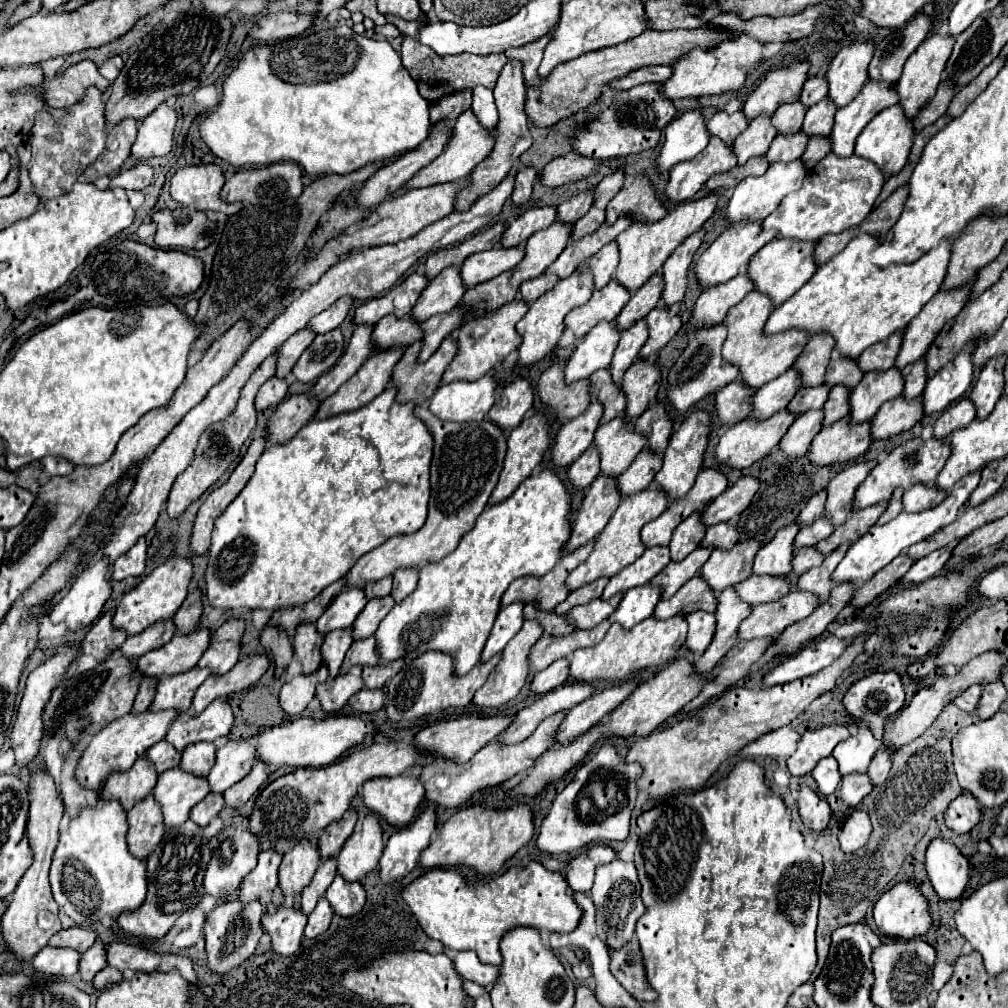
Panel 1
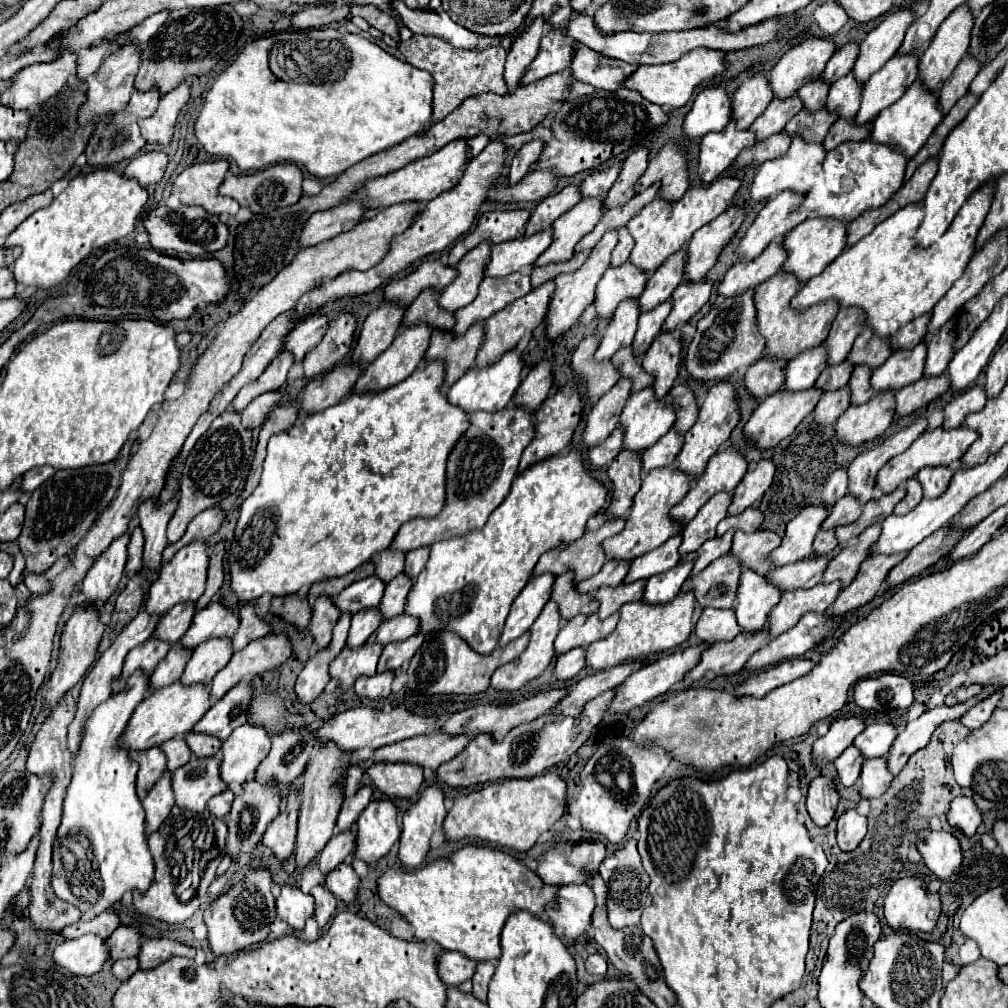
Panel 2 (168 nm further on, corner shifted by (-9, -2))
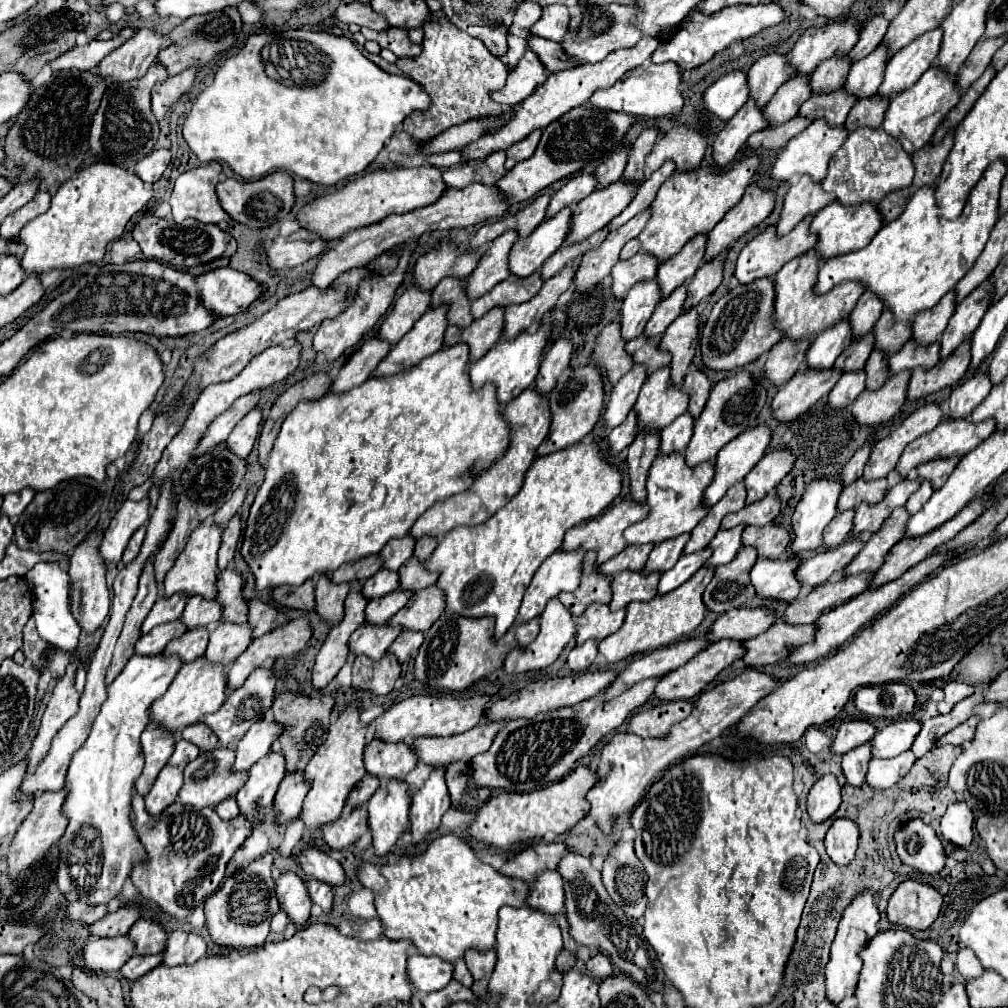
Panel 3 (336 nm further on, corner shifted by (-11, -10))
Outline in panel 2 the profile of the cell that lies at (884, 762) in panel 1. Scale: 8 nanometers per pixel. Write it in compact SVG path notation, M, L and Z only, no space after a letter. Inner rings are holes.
M984 688L982 694L978 698L974 698L974 702L964 702L962 706L936 706L932 710L926 710L922 716L918 716L916 720L908 722L906 724L906 730L900 732L888 752L888 758L886 758L886 766L890 770L892 776L898 776L898 772L906 766L908 758L924 748L932 736L932 732L938 728L938 724L942 724L944 720L950 720L950 718L960 718L964 716L976 702L984 700L992 690L990 688Z

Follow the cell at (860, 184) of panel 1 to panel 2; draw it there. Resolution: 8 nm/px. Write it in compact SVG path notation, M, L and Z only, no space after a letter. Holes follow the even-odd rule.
M870 140L844 142L826 154L826 160L822 166L824 172L816 180L814 188L804 196L800 210L810 210L812 216L834 218L834 220L850 224L866 210L870 208L876 210L892 198L892 194L904 182L906 162L908 162L906 156L898 154L896 150L888 146L872 144Z

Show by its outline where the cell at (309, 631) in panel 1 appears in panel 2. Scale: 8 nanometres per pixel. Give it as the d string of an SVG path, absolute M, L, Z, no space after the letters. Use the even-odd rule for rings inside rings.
M322 596L322 598L318 598L314 602L312 620L310 620L310 632L312 632L314 642L318 644L320 650L324 650L330 644L332 630L334 630L338 618L340 618L338 608L334 606L334 602L330 598Z

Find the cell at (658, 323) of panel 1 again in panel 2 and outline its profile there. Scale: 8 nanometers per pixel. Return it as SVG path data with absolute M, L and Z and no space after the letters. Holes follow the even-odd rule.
M682 282L672 294L672 312L664 322L662 332L676 332L680 324L688 322L710 298L710 282Z

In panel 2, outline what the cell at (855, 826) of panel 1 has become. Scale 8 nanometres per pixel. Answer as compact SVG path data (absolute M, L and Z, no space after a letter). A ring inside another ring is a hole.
M846 810L838 818L838 846L844 852L852 852L868 832L868 818L860 816L856 810Z

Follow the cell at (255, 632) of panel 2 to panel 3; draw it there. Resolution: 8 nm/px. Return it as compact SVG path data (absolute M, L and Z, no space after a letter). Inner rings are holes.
M258 598L256 600L250 600L248 606L250 606L248 622L254 628L254 638L260 638L262 634L266 634L266 632L282 626L284 622L288 622L288 618L286 618L284 612L272 608L270 604L266 604L266 602L258 600Z

